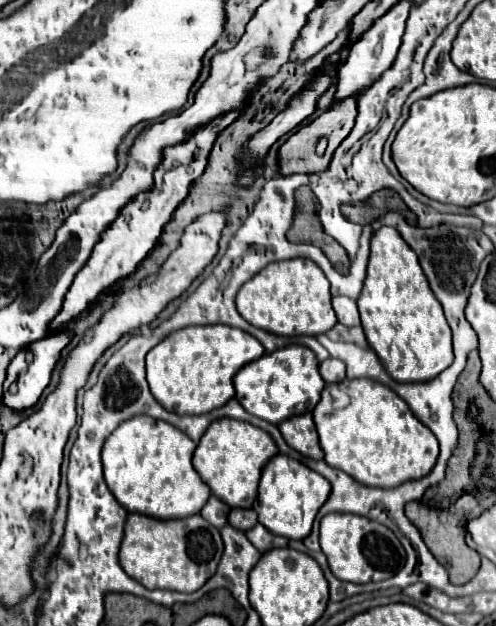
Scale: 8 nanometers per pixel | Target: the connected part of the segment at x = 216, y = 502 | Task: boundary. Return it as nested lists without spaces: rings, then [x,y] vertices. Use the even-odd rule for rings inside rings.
[[[211,496],[211,498],[207,500],[207,504],[203,506],[203,510],[201,510],[201,516],[203,516],[209,524],[213,524],[213,526],[217,526],[217,528],[223,528],[223,526],[227,524],[229,512],[231,512],[231,508],[229,508],[225,502],[221,502],[219,498]]]

